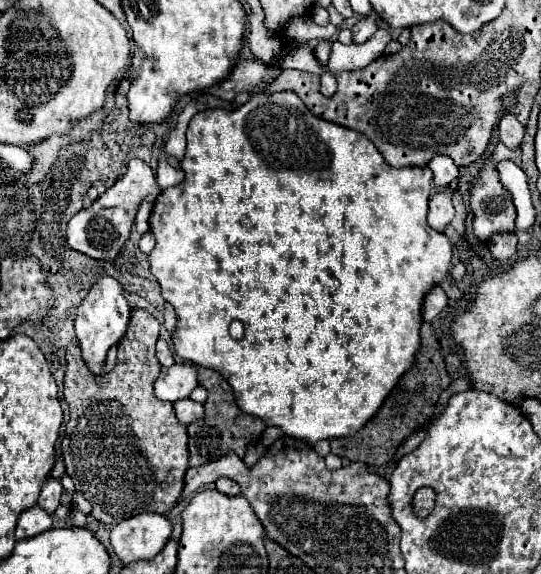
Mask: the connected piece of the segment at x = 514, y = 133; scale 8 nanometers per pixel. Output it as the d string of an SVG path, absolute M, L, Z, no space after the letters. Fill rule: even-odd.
M511 113L511 115L503 115L501 121L499 121L499 139L509 147L519 147L521 145L521 139L523 139L523 133L525 133L525 127L517 121L517 117Z

